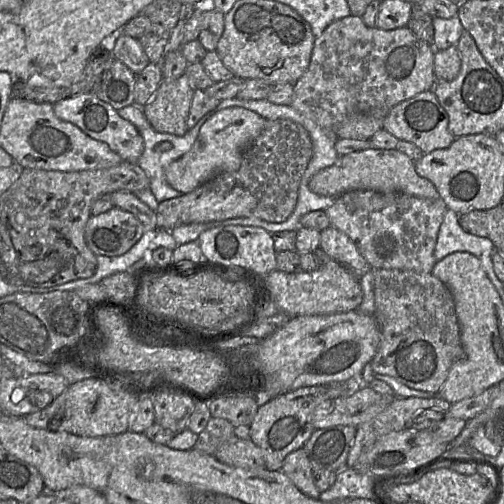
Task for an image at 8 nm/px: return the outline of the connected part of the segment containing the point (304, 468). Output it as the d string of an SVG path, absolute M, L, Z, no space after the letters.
M304 448L290 452L283 460L281 470L307 496L320 499L320 492L313 479L313 469Z

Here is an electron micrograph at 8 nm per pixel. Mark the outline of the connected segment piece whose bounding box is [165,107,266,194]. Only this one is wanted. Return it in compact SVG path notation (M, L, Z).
M227 107L208 115L192 148L165 170L167 182L181 194L192 192L220 172L236 171L242 163L244 151L259 136L266 121L241 107Z

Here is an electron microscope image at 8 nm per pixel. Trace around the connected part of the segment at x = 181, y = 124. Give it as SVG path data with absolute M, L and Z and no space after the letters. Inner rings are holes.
M186 73L176 79L163 77L157 92L142 109L150 125L157 132L183 136L188 131L187 119L193 94L194 88Z

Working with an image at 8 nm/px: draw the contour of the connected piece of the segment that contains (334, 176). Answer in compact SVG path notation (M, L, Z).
M371 147L339 157L333 166L319 171L310 180L309 188L315 194L331 198L351 190L368 189L382 193L398 191L420 198L438 199L440 195L435 186L416 172L414 164L398 149Z

